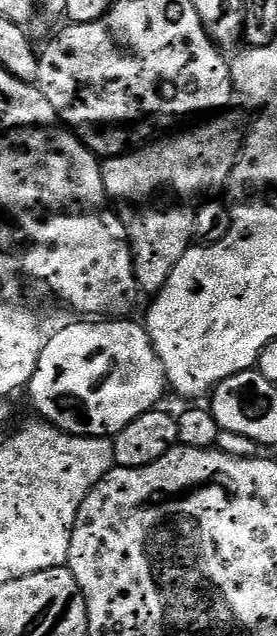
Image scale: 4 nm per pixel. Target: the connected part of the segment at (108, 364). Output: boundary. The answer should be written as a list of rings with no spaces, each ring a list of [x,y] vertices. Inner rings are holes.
[[[75,320],[72,326],[63,326],[55,335],[48,337],[43,343],[41,360],[37,360],[37,372],[33,372],[30,382],[25,387],[25,394],[31,397],[31,406],[36,410],[38,417],[50,424],[56,426],[58,430],[64,430],[67,434],[76,434],[82,438],[110,438],[114,439],[115,435],[120,434],[137,416],[145,416],[145,412],[156,409],[163,398],[163,393],[168,393],[167,377],[161,364],[157,352],[151,343],[151,337],[147,335],[146,325],[139,326],[135,320]]]

